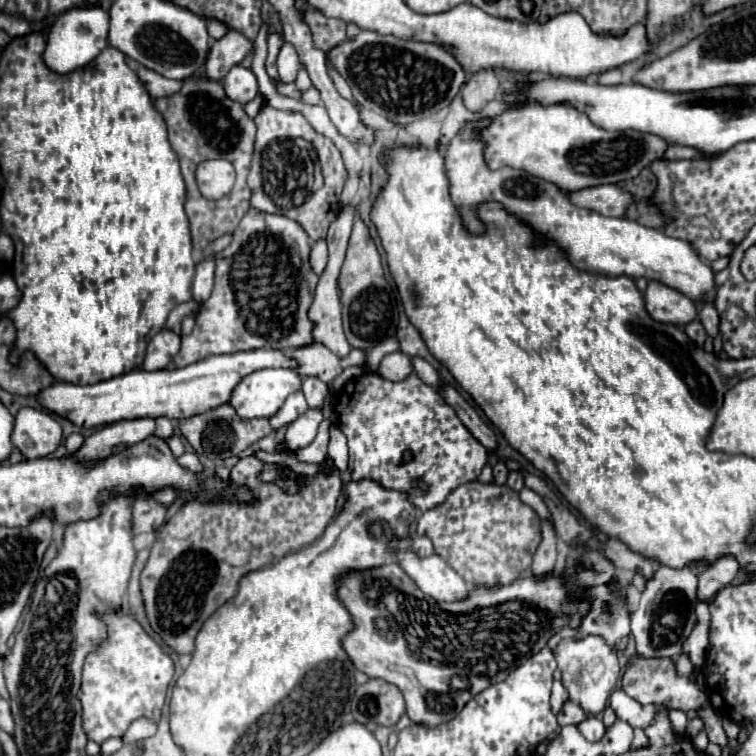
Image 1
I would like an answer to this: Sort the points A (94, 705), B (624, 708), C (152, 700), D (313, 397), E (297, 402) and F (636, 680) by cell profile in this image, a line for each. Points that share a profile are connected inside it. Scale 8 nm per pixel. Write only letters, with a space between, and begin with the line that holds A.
A C
B
D
E
F

